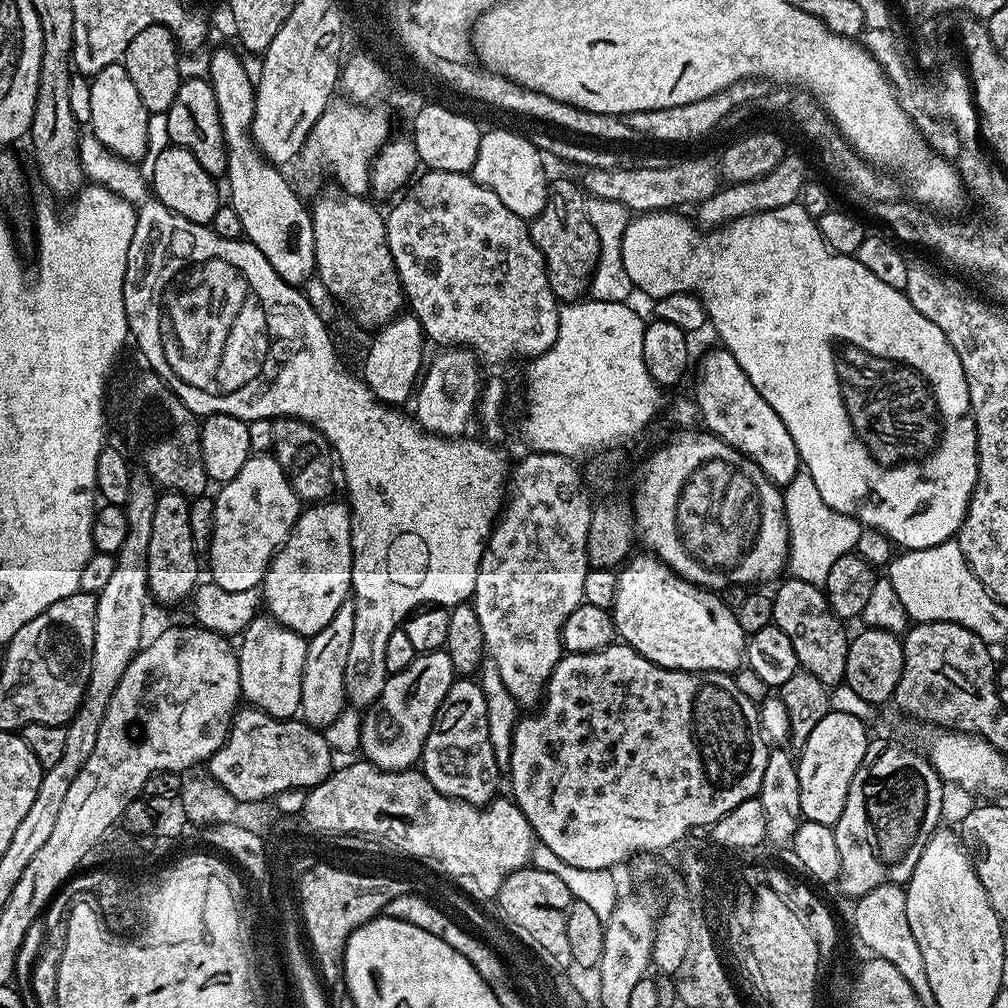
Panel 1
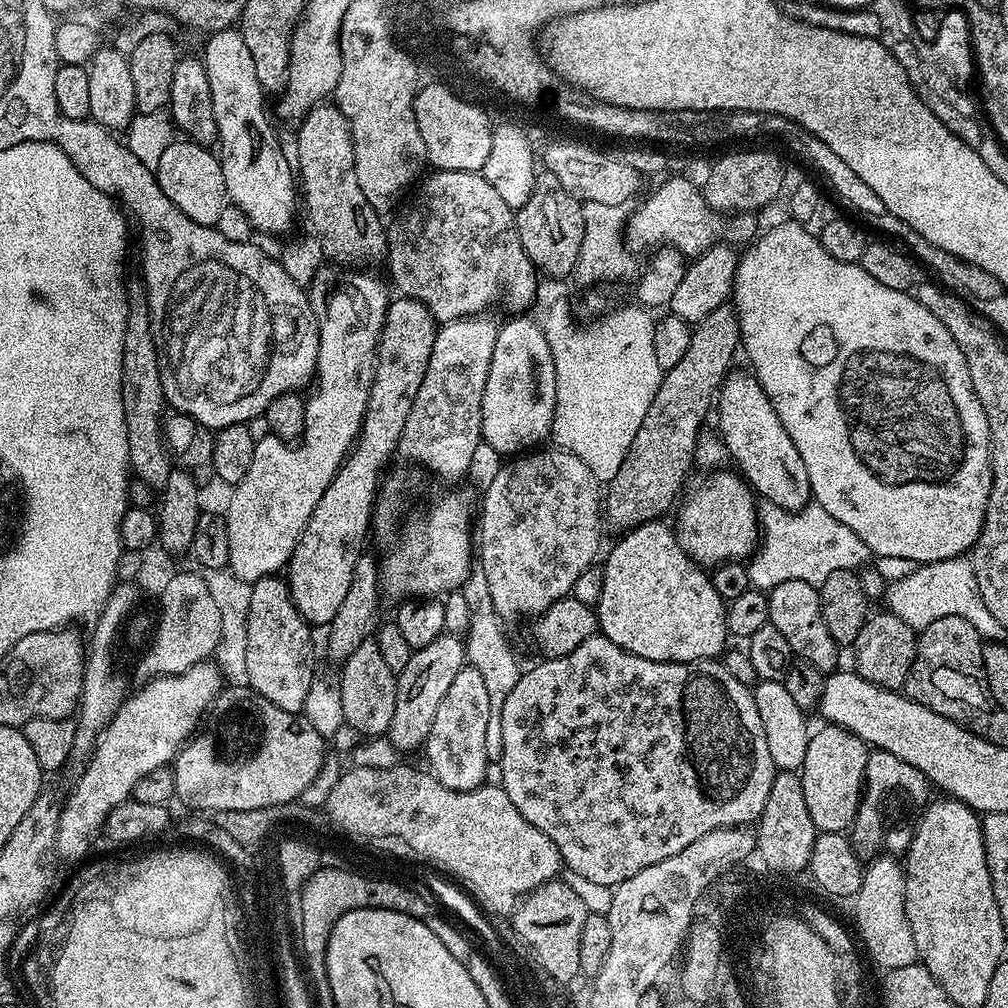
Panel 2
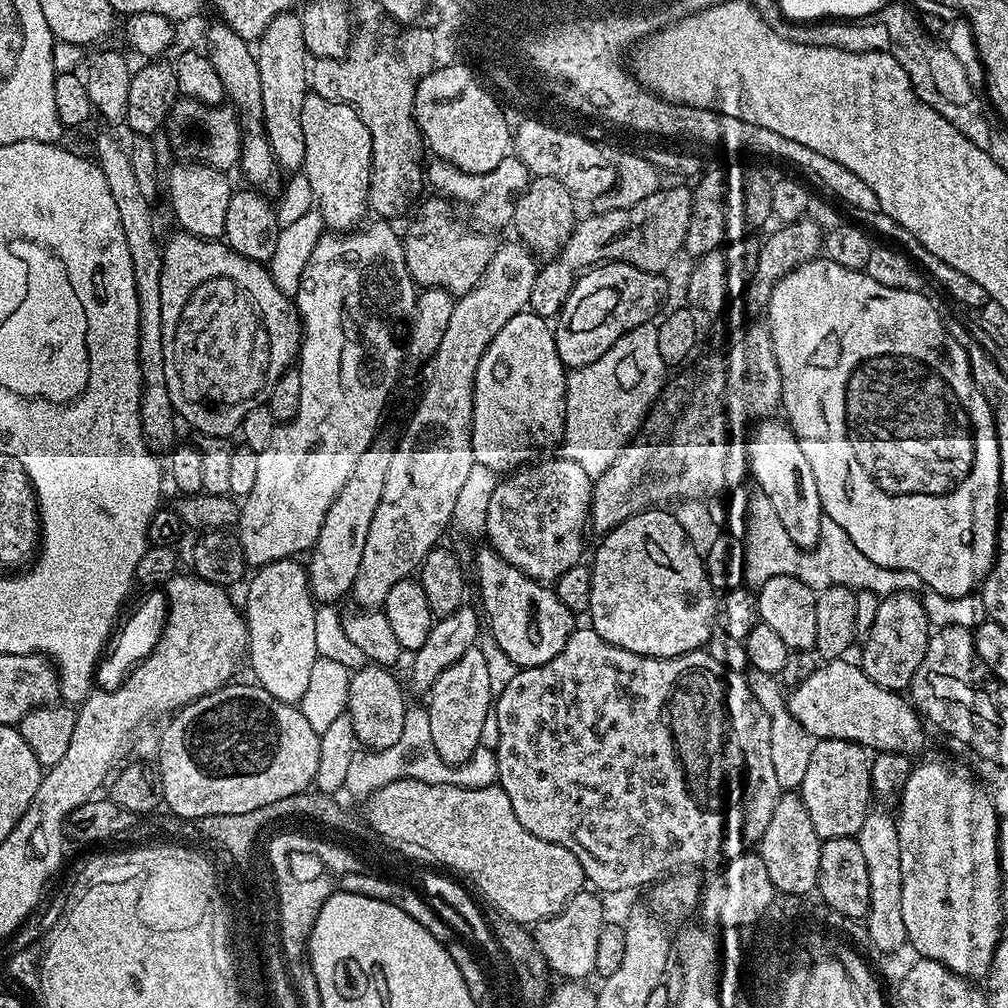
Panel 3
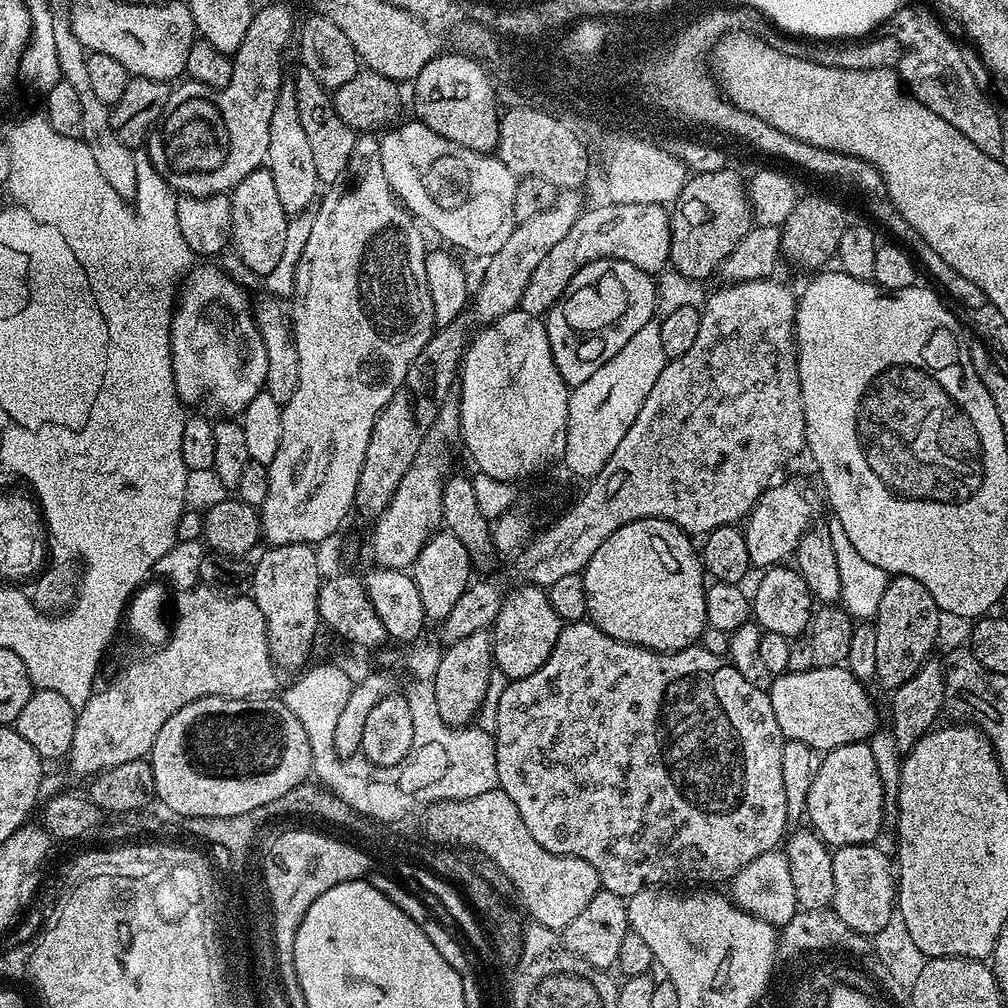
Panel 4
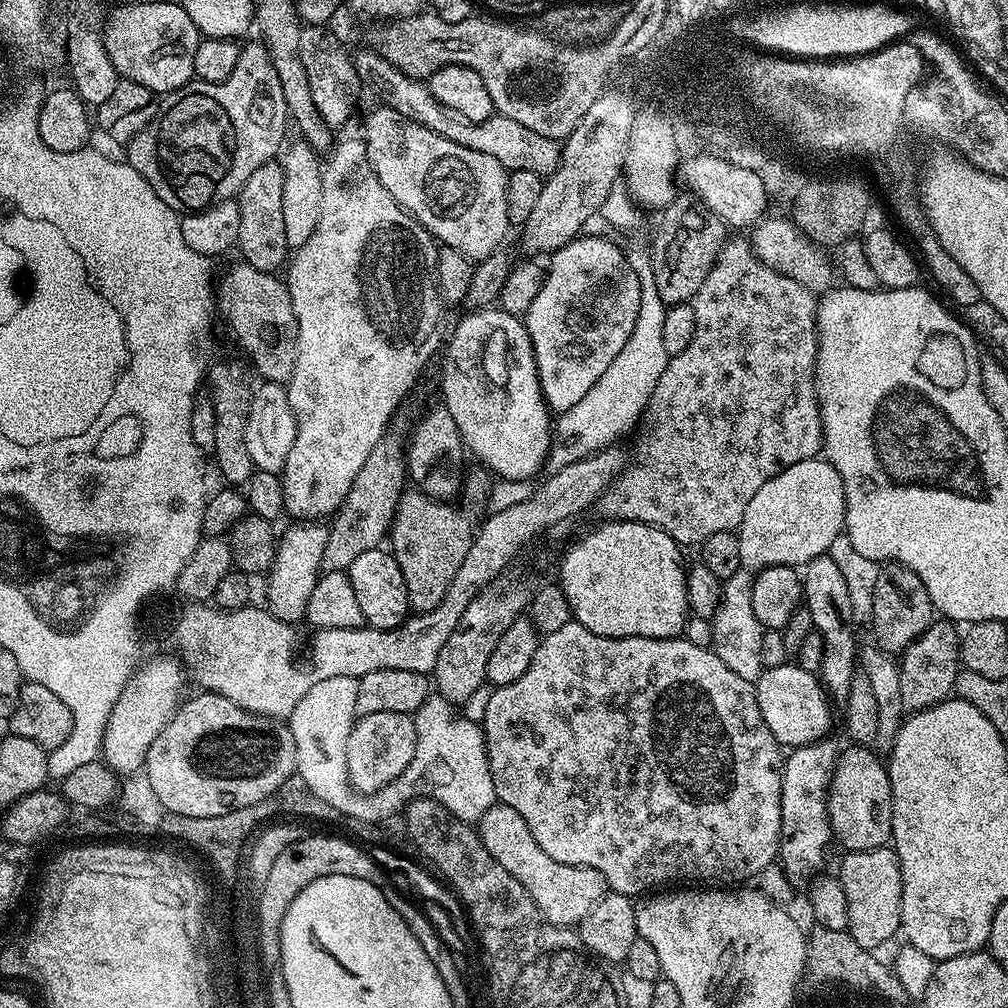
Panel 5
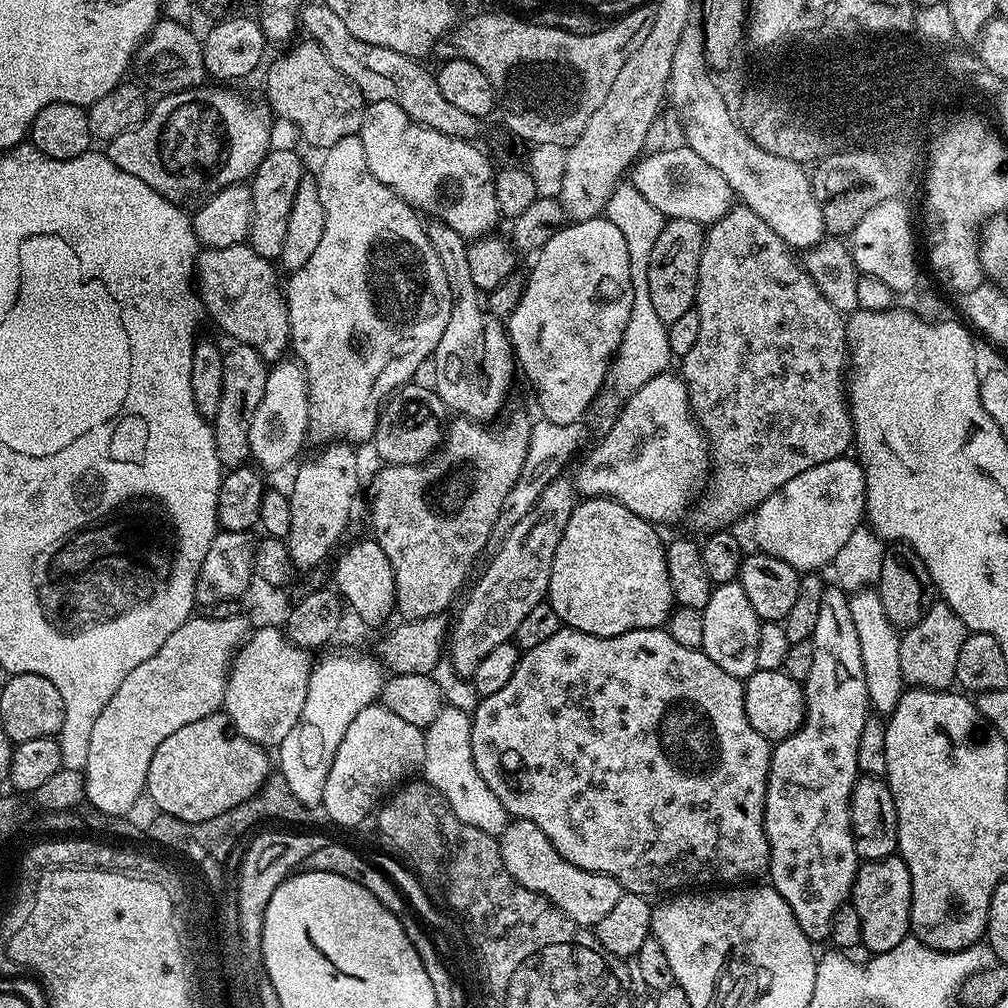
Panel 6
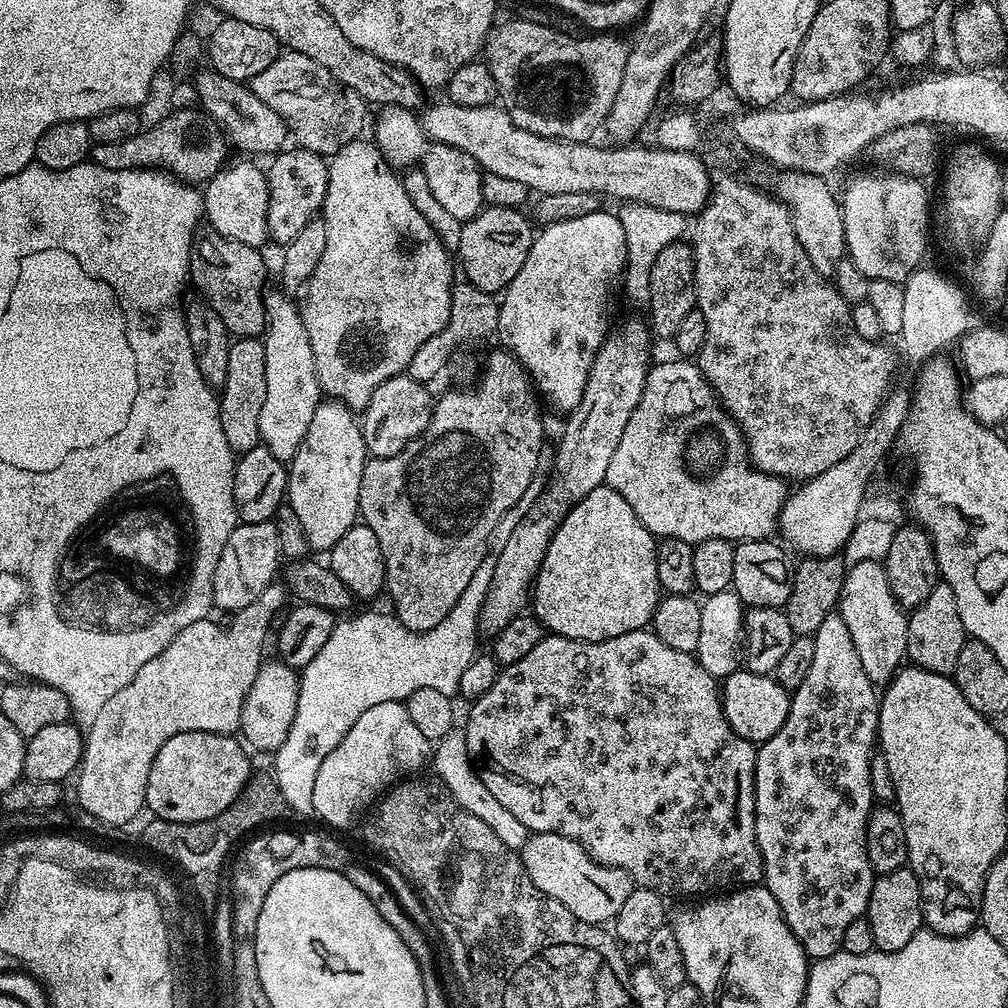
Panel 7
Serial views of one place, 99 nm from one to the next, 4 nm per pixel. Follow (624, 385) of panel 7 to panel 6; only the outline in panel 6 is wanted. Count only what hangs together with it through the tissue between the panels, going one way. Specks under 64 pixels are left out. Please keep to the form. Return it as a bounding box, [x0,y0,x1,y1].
[446,474,578,678]

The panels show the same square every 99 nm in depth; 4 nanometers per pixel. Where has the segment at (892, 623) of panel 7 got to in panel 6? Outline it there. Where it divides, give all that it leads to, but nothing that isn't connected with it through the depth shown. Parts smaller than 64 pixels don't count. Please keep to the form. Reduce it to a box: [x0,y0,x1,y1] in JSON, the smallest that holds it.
[848,586,906,718]

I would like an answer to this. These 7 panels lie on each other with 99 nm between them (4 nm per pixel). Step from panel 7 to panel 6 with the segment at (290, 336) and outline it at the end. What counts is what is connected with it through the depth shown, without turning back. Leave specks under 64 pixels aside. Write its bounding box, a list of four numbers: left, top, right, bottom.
[250,358,308,473]

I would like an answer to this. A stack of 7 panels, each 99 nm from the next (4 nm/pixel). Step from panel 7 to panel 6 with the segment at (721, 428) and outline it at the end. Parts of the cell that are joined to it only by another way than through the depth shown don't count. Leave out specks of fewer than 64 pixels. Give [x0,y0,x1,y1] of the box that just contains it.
[574,370,710,526]

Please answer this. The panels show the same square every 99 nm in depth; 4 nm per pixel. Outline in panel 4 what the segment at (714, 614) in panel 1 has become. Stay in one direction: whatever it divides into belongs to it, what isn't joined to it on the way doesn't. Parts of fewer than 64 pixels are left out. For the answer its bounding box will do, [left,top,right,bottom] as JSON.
[583,518,708,652]

